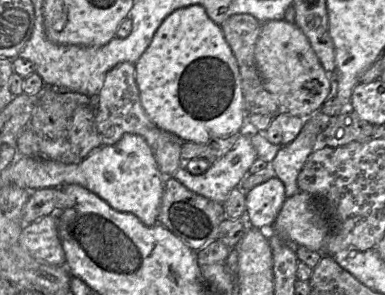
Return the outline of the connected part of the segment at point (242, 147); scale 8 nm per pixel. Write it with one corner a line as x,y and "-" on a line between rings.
246,124
244,130
239,132
241,135
231,150
216,161
210,161
211,165
206,172
200,175
194,175
187,171
184,166
181,166
173,175
186,188
218,203
224,203
229,193
238,188
242,181
249,174
249,168
257,159
256,151
251,143
249,133
253,132

